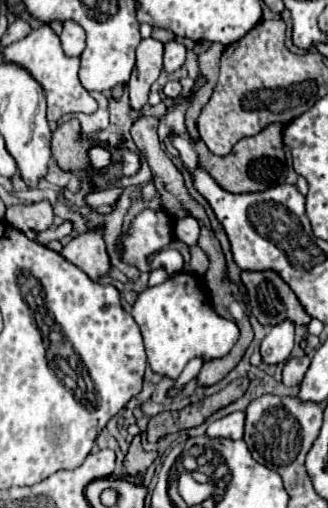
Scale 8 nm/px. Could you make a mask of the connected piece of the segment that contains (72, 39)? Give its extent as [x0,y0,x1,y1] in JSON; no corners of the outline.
[61,21,85,57]

